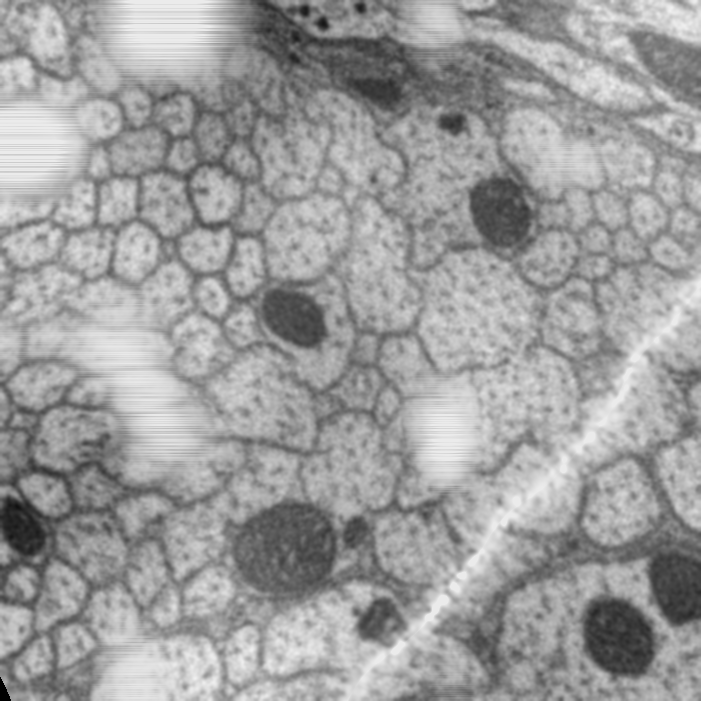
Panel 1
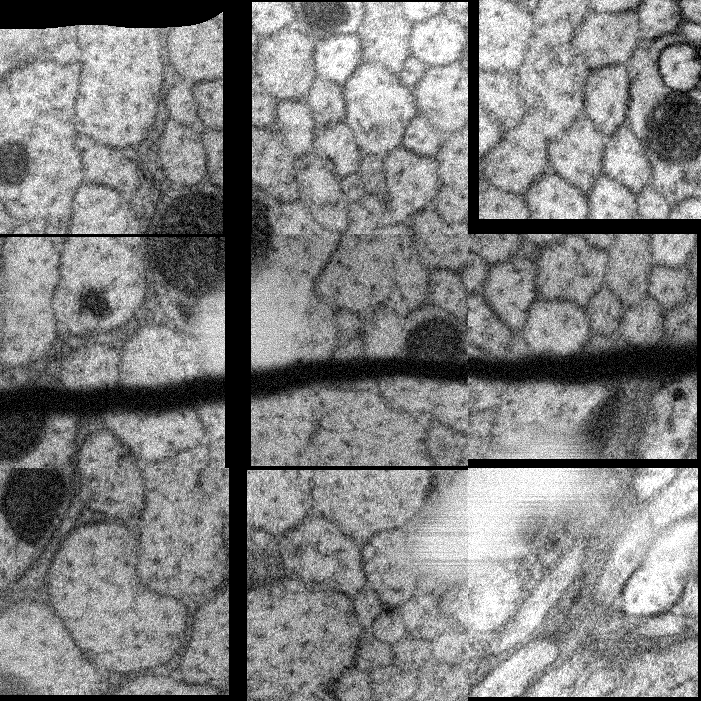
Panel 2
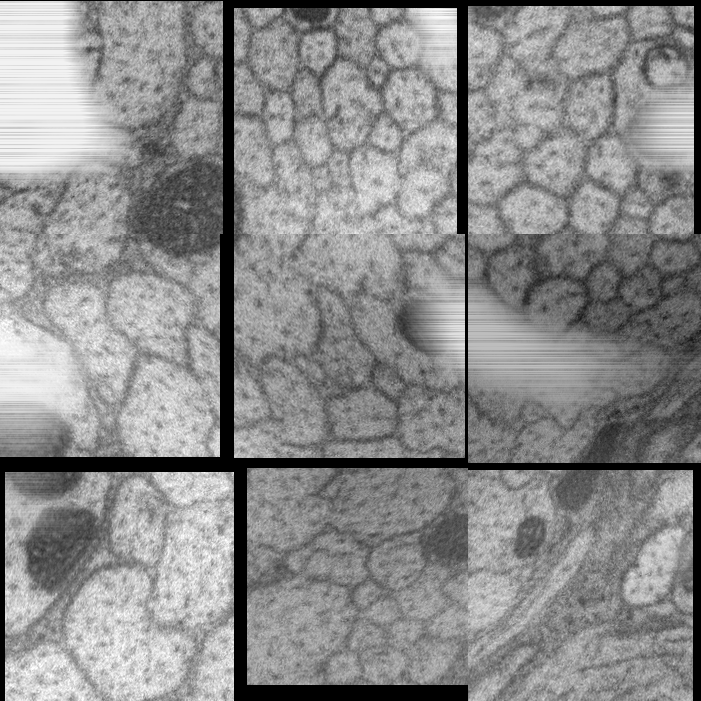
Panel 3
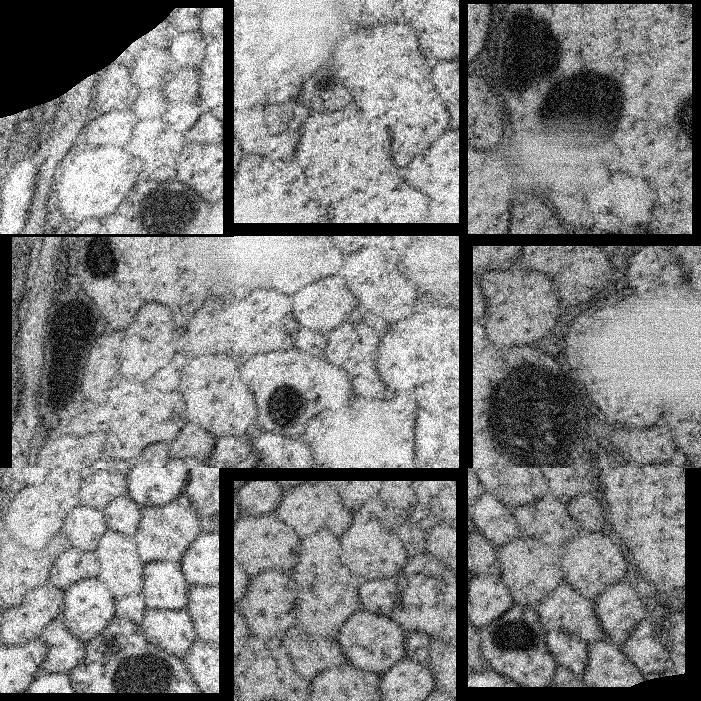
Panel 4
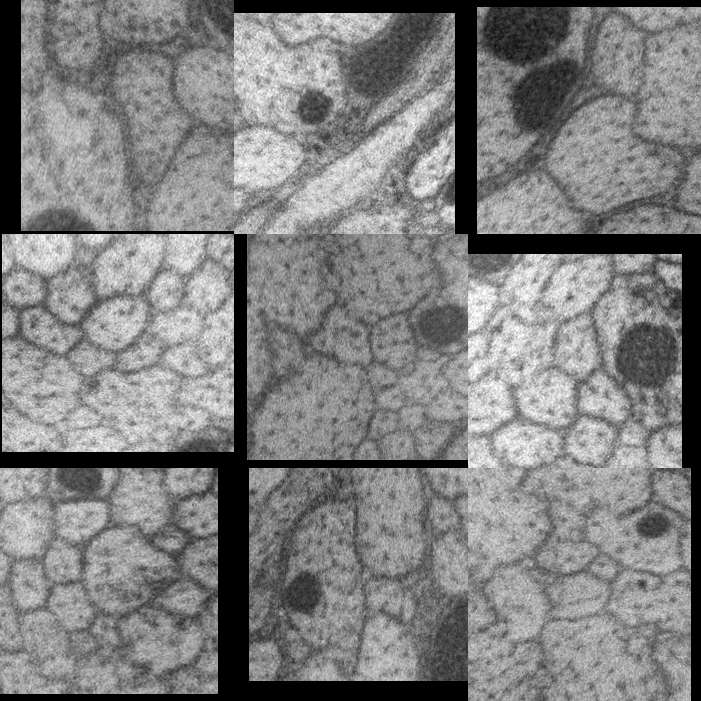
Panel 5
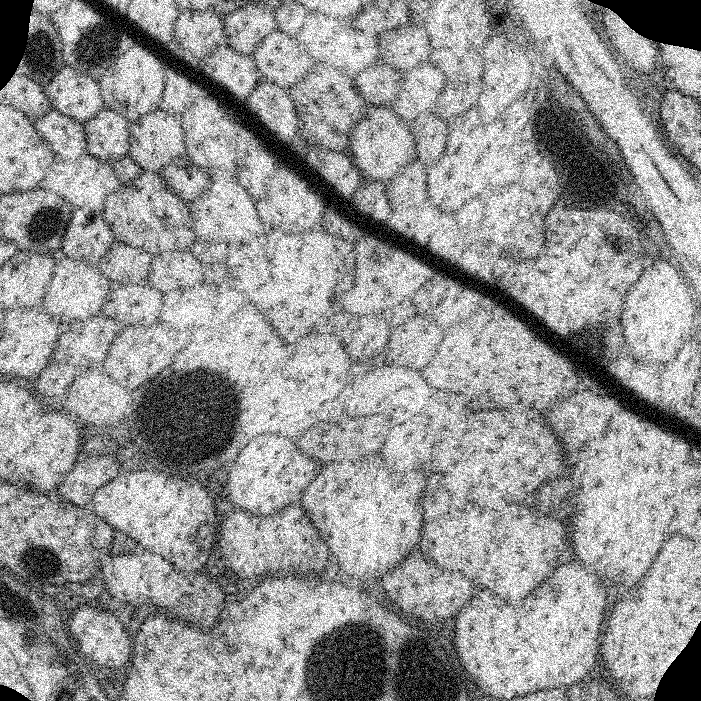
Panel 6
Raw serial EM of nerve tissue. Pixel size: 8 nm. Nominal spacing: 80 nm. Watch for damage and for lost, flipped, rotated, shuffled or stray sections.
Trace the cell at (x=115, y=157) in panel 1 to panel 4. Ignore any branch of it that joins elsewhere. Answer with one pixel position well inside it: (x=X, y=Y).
(x=120, y=571)

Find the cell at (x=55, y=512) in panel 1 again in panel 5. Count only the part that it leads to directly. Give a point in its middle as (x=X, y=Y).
(x=80, y=520)

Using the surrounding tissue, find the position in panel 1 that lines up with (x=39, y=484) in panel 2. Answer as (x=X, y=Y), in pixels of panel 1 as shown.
(x=665, y=577)

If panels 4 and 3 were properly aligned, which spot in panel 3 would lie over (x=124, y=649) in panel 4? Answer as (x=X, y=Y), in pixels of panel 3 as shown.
(x=668, y=170)

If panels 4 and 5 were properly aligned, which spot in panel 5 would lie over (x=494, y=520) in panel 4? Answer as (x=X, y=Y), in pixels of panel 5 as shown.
(x=23, y=582)

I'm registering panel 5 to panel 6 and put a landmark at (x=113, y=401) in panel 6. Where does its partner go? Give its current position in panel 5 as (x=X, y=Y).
(x=459, y=579)

